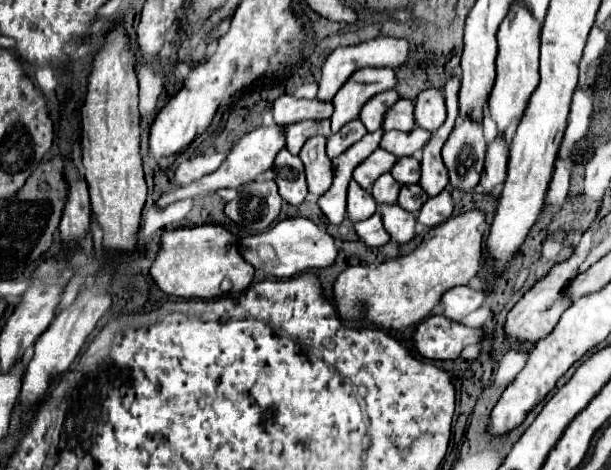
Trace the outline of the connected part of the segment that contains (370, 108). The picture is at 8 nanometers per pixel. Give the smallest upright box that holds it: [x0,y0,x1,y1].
[359,90,399,132]

